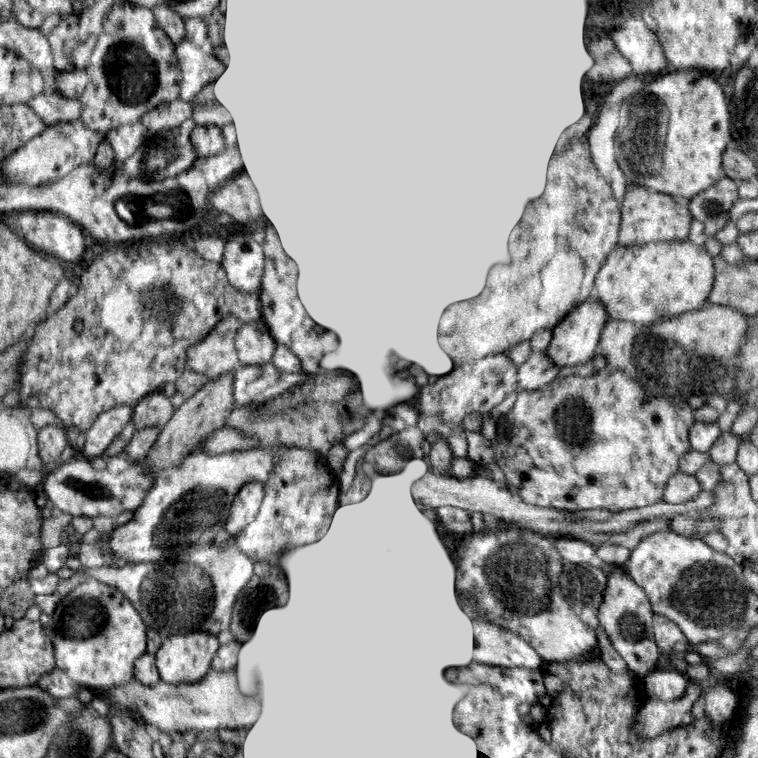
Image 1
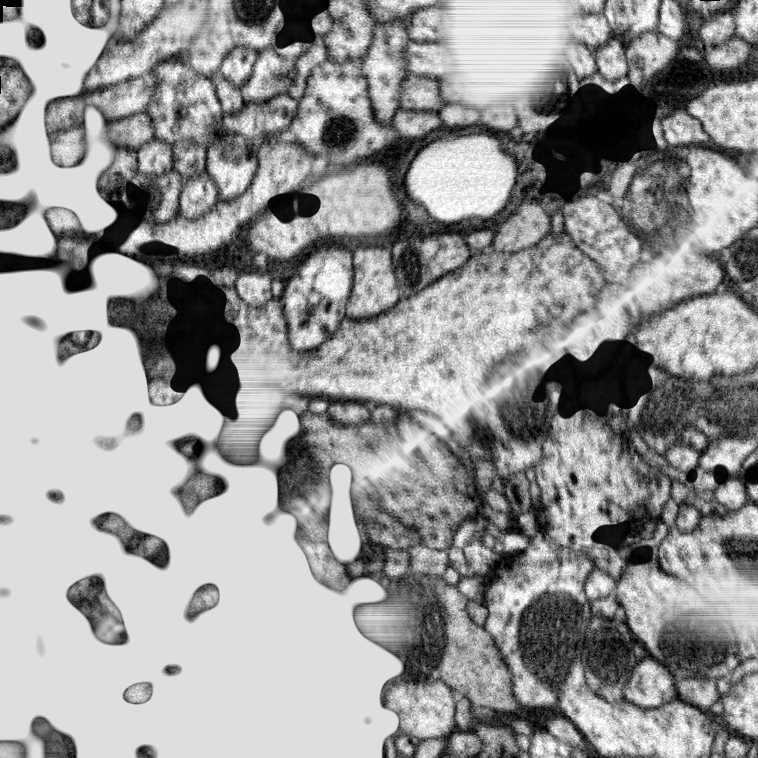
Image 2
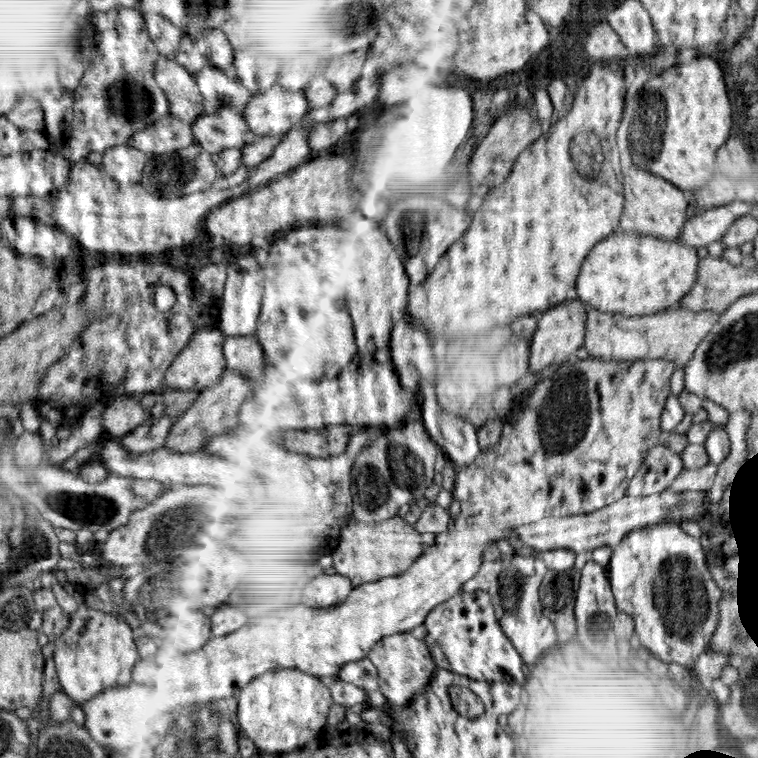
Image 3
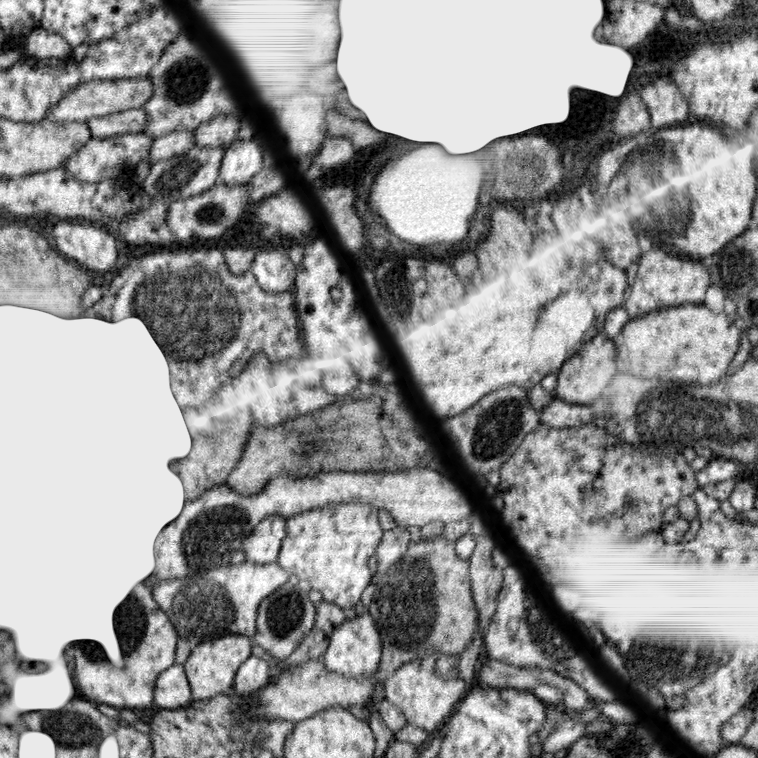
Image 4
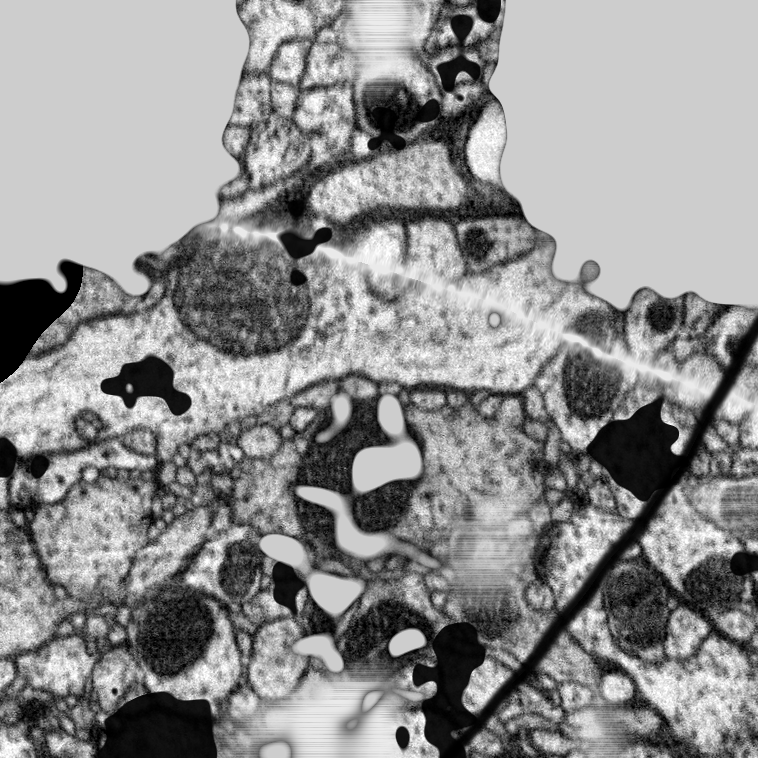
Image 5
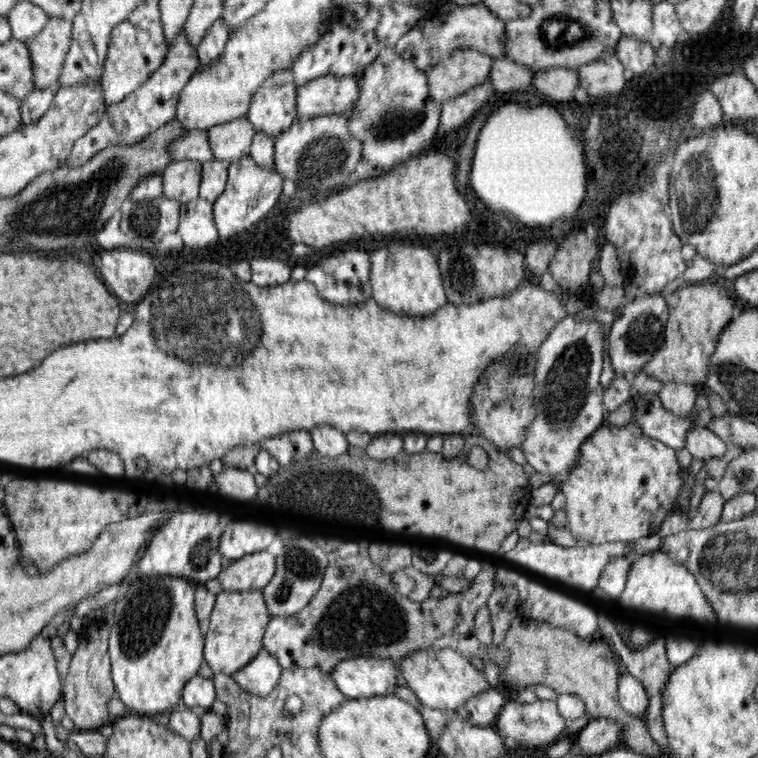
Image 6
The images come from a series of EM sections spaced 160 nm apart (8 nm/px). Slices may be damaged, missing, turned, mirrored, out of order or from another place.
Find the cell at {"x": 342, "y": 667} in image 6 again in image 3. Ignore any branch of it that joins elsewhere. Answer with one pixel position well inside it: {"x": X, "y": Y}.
{"x": 324, "y": 591}

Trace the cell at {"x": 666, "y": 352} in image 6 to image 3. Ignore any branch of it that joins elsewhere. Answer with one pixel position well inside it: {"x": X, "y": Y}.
{"x": 654, "y": 207}

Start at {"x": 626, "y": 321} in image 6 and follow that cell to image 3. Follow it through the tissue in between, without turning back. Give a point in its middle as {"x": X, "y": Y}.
{"x": 562, "y": 332}

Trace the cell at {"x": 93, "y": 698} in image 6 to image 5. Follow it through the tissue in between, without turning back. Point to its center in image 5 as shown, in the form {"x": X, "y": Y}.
{"x": 116, "y": 672}

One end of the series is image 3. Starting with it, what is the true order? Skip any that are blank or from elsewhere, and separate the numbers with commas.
3, 1, 4, 2, 5, 6

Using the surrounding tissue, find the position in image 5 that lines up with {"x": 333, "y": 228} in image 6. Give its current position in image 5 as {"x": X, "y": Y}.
{"x": 361, "y": 204}

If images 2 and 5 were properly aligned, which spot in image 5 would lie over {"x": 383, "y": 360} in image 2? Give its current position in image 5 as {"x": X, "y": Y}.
{"x": 469, "y": 338}

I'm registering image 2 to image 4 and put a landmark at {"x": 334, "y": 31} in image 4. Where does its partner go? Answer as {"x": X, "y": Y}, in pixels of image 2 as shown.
{"x": 372, "y": 7}

